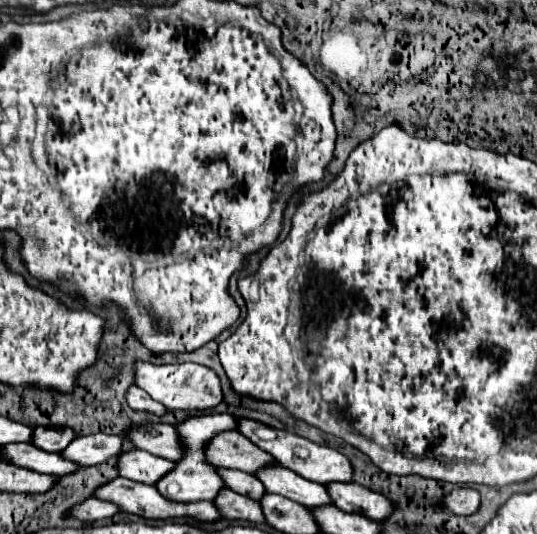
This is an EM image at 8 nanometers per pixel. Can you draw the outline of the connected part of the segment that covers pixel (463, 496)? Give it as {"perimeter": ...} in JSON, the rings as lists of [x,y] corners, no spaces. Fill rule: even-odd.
{"perimeter":[[[453,488],[441,502],[453,514],[473,514],[479,508],[479,494],[473,488]]]}

